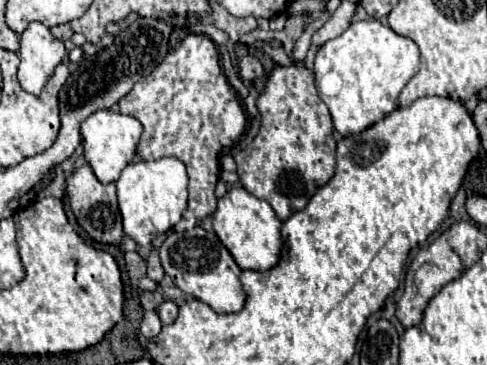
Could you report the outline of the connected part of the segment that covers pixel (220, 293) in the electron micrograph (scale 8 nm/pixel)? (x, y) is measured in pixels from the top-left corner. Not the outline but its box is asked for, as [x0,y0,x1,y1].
[160,226,246,314]

